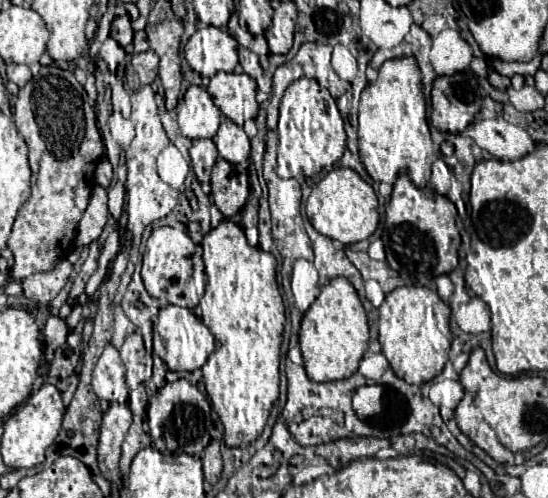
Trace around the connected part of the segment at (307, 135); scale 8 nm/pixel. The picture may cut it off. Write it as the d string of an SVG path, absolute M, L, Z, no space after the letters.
M300 78L292 82L279 107L278 118L278 168L280 178L294 178L302 172L306 178L318 174L322 168L332 168L346 150L346 132L336 101L326 88L314 78Z

